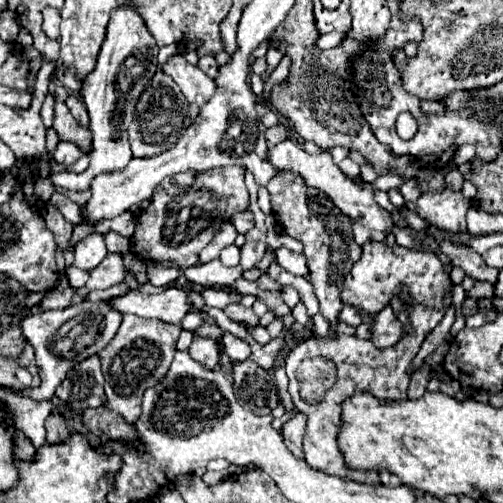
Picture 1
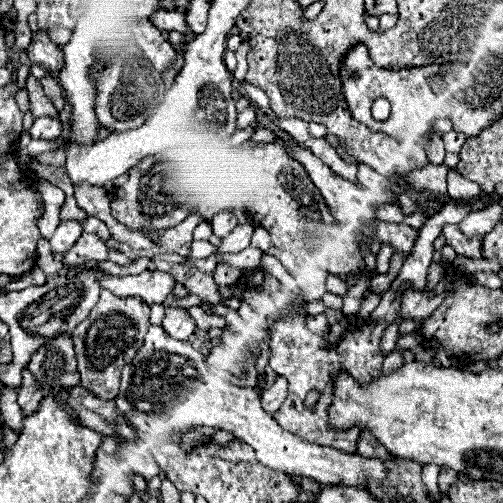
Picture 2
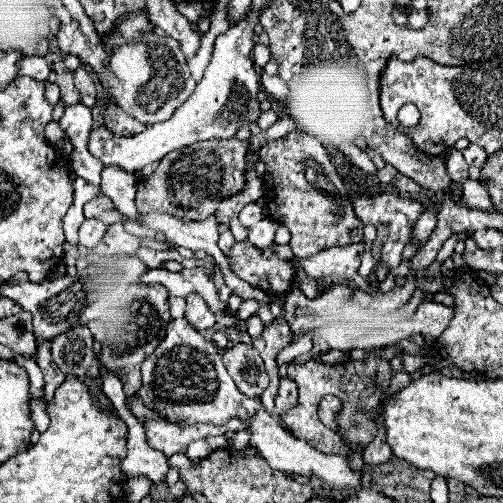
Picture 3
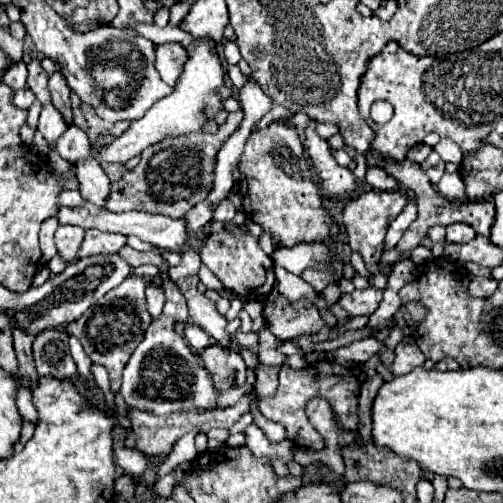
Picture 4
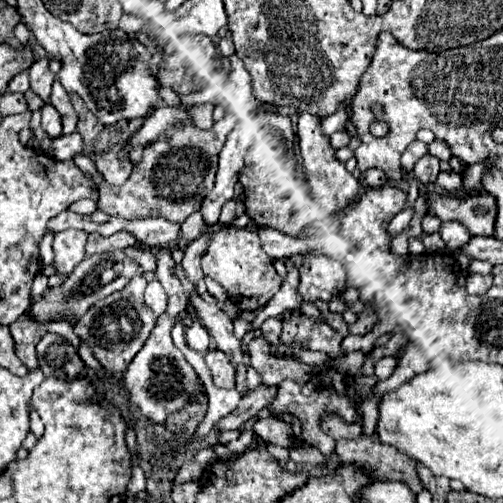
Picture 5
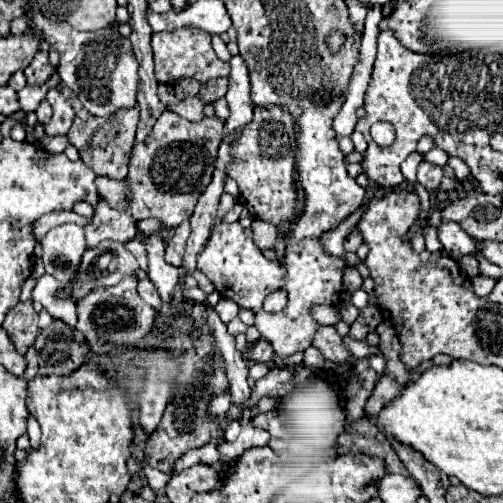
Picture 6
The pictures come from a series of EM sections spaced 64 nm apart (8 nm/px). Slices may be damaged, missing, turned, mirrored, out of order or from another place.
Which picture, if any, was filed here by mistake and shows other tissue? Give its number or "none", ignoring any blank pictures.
none

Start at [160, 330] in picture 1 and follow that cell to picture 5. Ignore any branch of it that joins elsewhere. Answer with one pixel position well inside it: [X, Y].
[117, 327]

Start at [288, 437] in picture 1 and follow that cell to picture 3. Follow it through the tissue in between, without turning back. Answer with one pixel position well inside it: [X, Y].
[288, 390]

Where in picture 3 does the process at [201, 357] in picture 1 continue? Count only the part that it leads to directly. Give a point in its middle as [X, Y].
[202, 318]

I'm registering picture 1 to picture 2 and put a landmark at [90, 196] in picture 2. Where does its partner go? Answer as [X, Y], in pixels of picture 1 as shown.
[116, 218]

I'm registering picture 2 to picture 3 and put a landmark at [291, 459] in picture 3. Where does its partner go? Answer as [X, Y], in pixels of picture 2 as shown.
[279, 451]

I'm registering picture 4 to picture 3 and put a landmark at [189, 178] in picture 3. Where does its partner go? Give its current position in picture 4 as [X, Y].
[165, 179]

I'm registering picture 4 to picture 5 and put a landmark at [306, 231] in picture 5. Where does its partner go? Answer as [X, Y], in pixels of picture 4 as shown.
[301, 229]

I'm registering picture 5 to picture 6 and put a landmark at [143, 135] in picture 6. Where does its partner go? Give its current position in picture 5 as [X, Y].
[146, 138]

